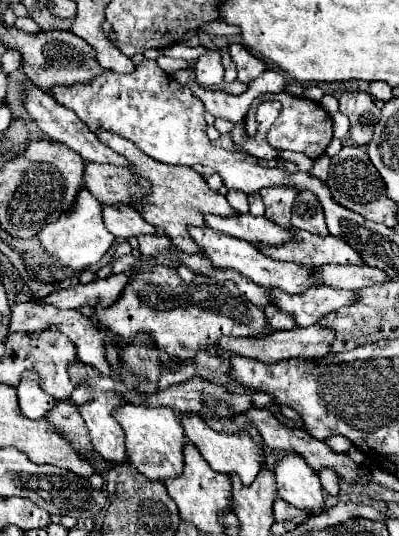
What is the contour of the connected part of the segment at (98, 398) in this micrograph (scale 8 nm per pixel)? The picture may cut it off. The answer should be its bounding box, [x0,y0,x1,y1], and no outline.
[69,362,127,464]

